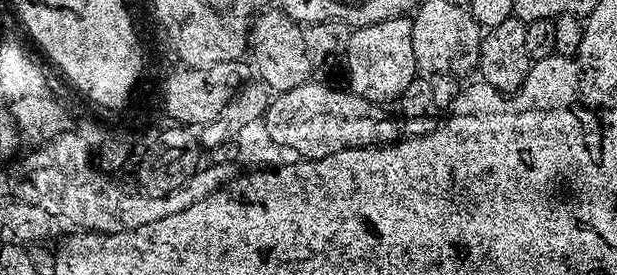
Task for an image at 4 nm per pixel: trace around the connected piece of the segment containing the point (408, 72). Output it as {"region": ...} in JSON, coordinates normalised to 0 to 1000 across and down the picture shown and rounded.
{"region":[[[660,58],[632,65],[630,73],[618,73],[611,87],[571,105],[559,222],[562,222],[562,284],[569,295],[569,313],[566,309],[567,338],[609,378],[639,375],[650,349],[650,335],[656,335],[656,320],[663,320],[663,305],[676,276],[676,244],[669,204],[666,65]]]}

